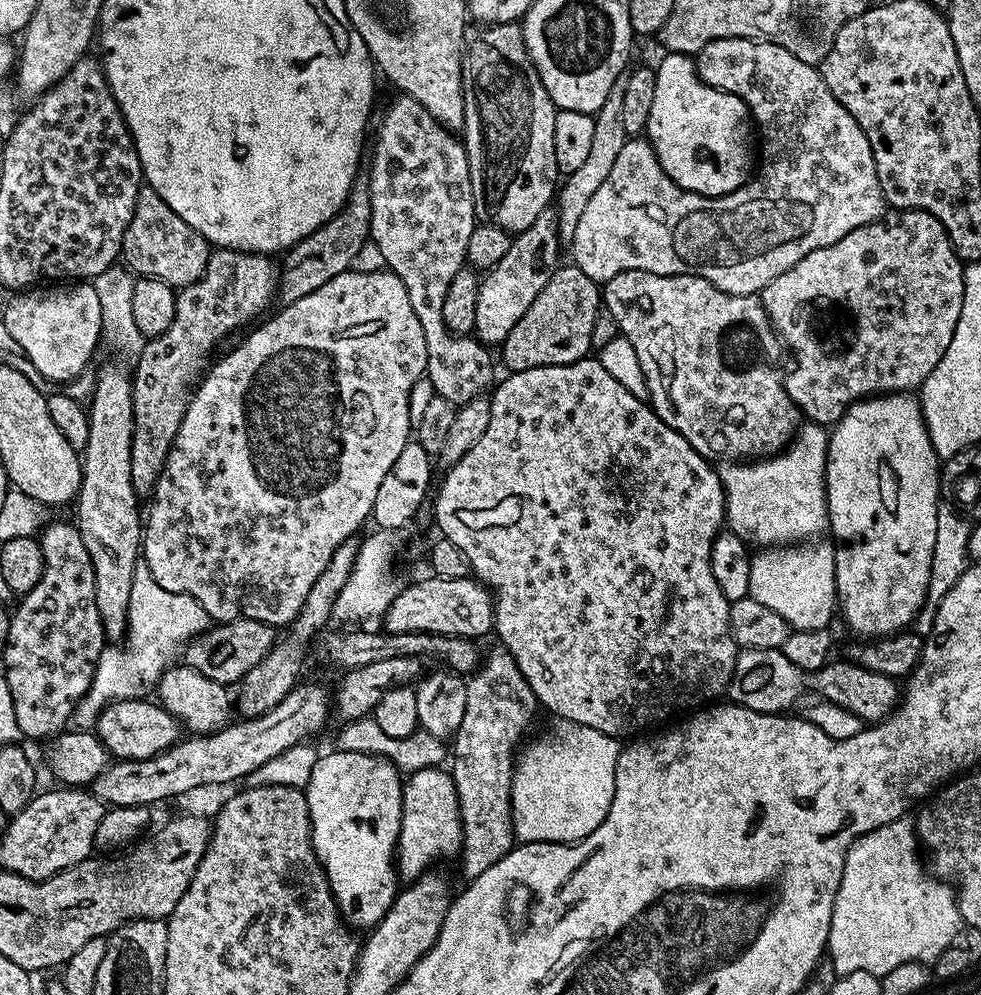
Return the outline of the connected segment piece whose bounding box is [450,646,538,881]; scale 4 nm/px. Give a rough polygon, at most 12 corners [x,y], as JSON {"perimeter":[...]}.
{"perimeter":[[503,646],[450,740],[469,881],[514,847],[516,739],[538,705]]}

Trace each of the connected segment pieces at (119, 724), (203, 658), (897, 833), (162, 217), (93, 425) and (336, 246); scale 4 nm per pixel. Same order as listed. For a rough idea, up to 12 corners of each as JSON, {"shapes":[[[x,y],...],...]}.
{"shapes":[[[117,700],[94,731],[109,757],[149,760],[182,725],[159,703]],[[257,620],[209,627],[182,649],[185,668],[239,685],[278,632]],[[901,818],[858,837],[827,955],[840,976],[932,962],[965,927]],[[144,186],[122,260],[137,277],[198,282],[210,245]],[[96,376],[75,523],[104,636],[127,635],[143,541],[132,377]],[[368,181],[283,253],[275,295],[298,302],[349,271],[370,240]]]}

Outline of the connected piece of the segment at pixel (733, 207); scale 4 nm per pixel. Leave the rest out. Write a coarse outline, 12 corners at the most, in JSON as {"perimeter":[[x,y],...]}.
{"perimeter":[[769,40],[695,53],[758,167],[678,187],[629,138],[571,263],[755,296],[883,216],[862,126]]}

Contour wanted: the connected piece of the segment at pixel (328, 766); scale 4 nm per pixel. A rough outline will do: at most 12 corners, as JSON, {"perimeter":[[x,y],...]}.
{"perimeter":[[319,757],[312,845],[336,906],[371,930],[390,907],[402,773]]}

